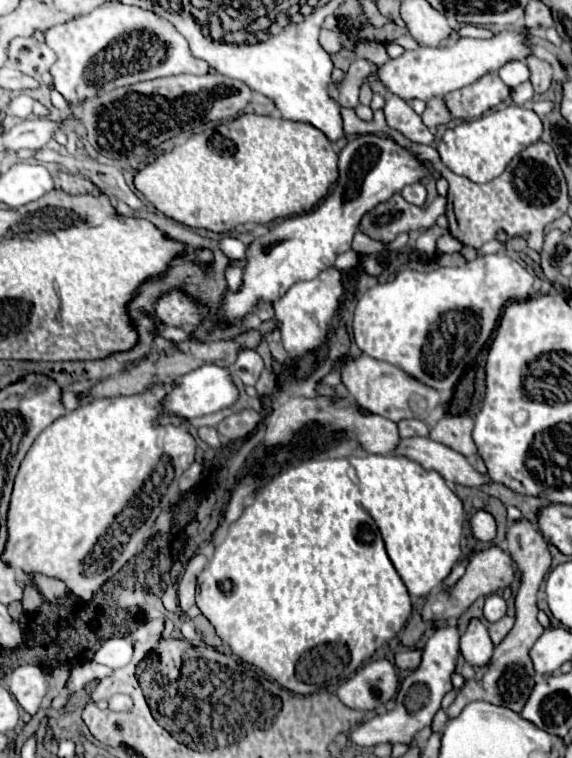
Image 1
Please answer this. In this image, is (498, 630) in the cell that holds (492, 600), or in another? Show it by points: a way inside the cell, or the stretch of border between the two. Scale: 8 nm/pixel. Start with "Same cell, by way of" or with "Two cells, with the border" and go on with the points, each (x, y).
Two cells, with the border (487, 623), (491, 624), (497, 622), (499, 621), (499, 619), (502, 619), (506, 615)

